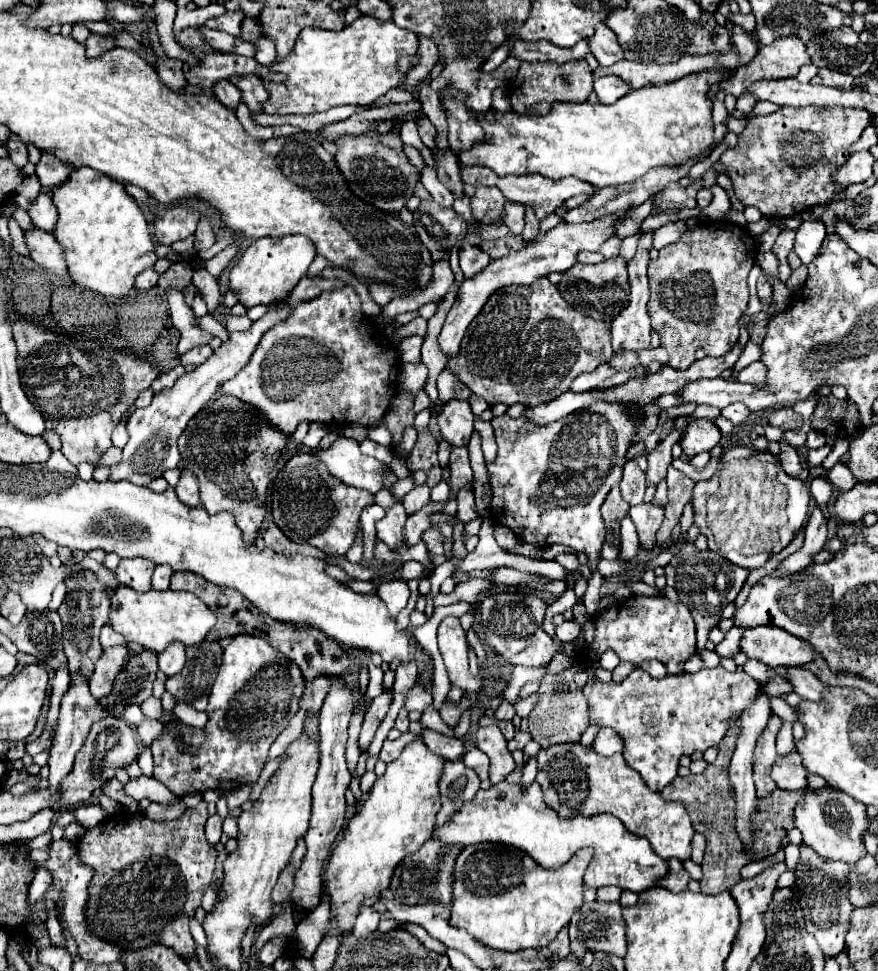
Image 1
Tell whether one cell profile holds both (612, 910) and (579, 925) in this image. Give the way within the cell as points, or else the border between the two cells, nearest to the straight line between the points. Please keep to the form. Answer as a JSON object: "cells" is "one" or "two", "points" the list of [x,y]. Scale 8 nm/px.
{"cells":"one","points":[[597,923]]}

